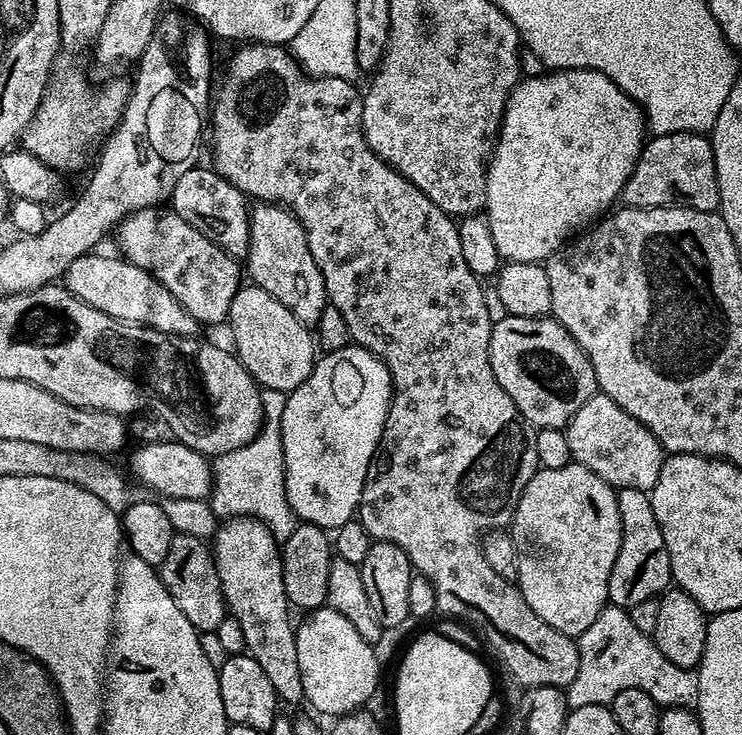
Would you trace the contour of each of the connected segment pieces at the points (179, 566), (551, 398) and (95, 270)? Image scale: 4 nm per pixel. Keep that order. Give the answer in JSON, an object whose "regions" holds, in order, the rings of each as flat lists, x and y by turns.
{"regions":[[[173,533,169,553,158,571,167,592,196,631,216,631,228,614,228,609,221,590,216,561,209,545,203,539,190,534]],[[501,315,492,325,492,337,488,343,490,362,494,370,494,378,510,394,514,406,523,415,529,425,536,428,564,428,586,406,591,396,597,395,594,366,590,366,590,358,578,346,578,342,551,315,547,316,509,316]],[[96,255,78,258,68,267,66,287,73,296,94,306,94,310,102,310,102,314,110,314,131,324,141,324,147,328,162,330,166,334,197,335,198,321,189,314,186,306,182,306,182,302,178,302,178,298,170,294,170,290,166,290,166,286,162,286,162,282,119,255]]]}

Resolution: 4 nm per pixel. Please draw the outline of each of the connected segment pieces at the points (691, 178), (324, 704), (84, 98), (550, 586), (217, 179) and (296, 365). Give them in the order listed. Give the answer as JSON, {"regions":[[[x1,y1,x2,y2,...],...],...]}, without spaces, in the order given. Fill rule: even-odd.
{"regions":[[[699,132,652,136,640,152,622,193,629,208,693,208,714,212,720,207,711,139]],[[327,606,313,608,311,612,303,617,304,621,295,625,298,670,302,680,302,690,307,706,313,708,313,713,321,712,324,716,339,718,347,716,365,707,364,703,376,692,380,684,380,660,376,657,376,648,354,630,354,625,347,618,342,618,338,610]],[[80,72,53,75,34,118,24,127,23,151,57,170,78,163,92,147,95,149,98,142,105,139,106,134,111,133,128,105,130,84,127,79,120,79,124,78,109,79,112,80,109,84,102,85,97,92,91,92,87,78]],[[573,462,566,466,558,466,558,470,540,468,534,474,534,478,530,478,530,482,526,482,526,490,522,490,521,497,518,498,516,512,512,516,510,535,516,547,518,562,518,576,515,583,520,589,522,598,526,598,526,606,530,606,530,610,534,610,534,614,538,614,538,618,542,618,542,622,554,626,554,630,573,638,580,637,586,630,586,626,590,626,590,622,594,622,594,618,598,618,598,614,609,603,610,570,614,570,614,558,618,558,618,550,622,546,622,518,618,514,616,494,617,489,602,482,602,478,598,478,598,474,586,470,586,466,581,464]],[[197,166,186,170,186,174,182,174,182,178,178,178,174,186,170,207,178,214,178,218,190,222,190,226,194,226,198,234,206,234,206,238,226,250,226,254,237,258,247,257,250,246,249,197,238,190,238,186,219,176,215,167]],[[240,287,234,294,234,302,230,302,226,324,232,327,236,356,261,389,282,390,287,394,310,378,318,359,313,333,309,325,298,322,298,318,294,318,278,298,266,294,266,290]]]}

